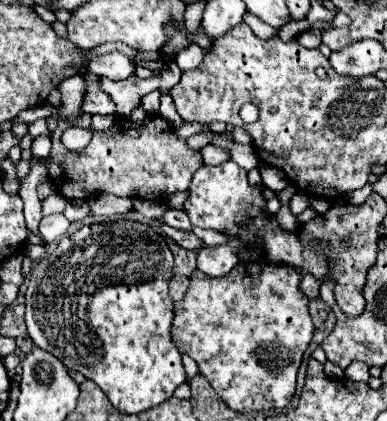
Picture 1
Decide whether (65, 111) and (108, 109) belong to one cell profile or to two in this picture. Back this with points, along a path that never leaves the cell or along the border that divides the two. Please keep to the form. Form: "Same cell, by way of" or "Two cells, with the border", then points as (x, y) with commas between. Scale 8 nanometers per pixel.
Two cells, with the border (81, 112), (81, 102), (84, 100), (85, 93), (85, 81), (82, 79), (82, 75)

